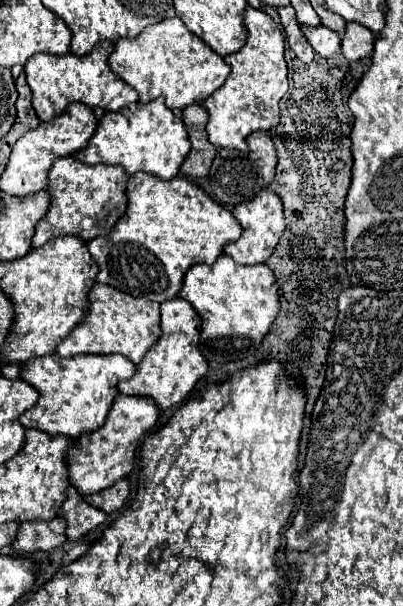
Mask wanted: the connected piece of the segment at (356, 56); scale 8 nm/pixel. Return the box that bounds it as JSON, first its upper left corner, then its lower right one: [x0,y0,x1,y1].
[342,22,374,60]

